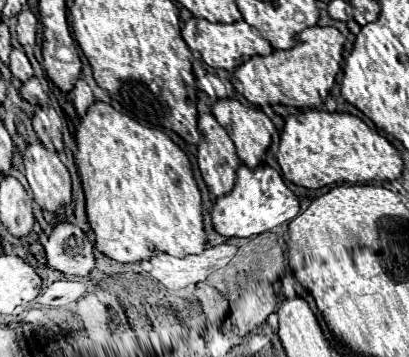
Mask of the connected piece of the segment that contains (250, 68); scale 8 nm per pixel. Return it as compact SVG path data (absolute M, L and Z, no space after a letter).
M310 27L298 35L296 47L290 51L272 51L268 57L252 57L232 75L232 85L252 105L286 105L302 109L318 109L326 101L334 77L340 71L346 37L336 27Z

